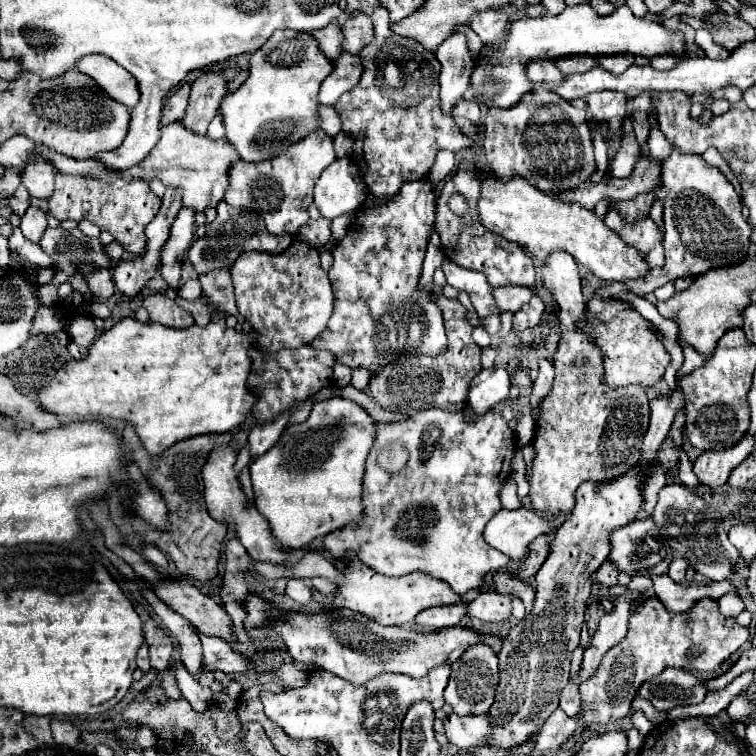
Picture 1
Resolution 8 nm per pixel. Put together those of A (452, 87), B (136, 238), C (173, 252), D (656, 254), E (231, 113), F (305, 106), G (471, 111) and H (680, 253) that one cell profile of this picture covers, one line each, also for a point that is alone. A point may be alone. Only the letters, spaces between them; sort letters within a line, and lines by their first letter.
A
B
C
D
E F
G
H

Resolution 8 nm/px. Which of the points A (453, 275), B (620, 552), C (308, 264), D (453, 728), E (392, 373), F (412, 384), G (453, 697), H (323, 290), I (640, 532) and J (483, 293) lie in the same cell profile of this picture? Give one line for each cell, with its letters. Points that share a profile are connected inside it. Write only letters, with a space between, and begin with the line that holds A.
A J
B I
C H
D
E F
G

